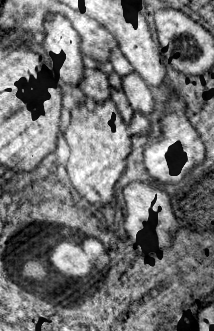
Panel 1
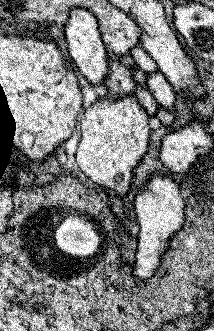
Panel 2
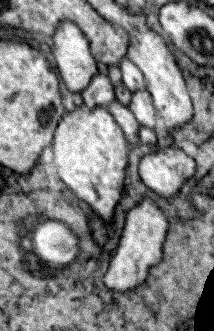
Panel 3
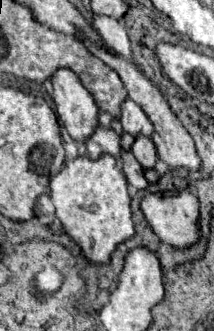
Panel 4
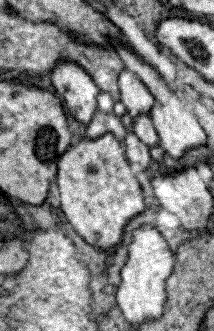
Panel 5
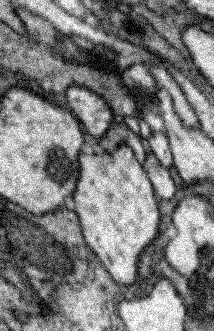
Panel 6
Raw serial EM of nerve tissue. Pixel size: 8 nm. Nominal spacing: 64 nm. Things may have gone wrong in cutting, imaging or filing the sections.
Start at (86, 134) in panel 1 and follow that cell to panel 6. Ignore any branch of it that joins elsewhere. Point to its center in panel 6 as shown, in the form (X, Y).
(120, 219)

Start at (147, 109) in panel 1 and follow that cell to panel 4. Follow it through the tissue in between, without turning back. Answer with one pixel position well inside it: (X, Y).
(144, 152)

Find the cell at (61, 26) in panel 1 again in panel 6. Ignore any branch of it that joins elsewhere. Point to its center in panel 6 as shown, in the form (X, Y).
(96, 116)

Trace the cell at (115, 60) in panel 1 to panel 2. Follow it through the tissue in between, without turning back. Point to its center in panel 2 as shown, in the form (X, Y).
(144, 62)

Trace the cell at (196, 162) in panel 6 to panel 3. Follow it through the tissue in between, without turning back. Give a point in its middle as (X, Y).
(167, 86)

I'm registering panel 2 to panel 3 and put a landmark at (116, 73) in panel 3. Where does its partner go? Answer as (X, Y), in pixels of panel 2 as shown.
(135, 70)

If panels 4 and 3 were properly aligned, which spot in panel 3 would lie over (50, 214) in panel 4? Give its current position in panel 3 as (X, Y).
(54, 178)

